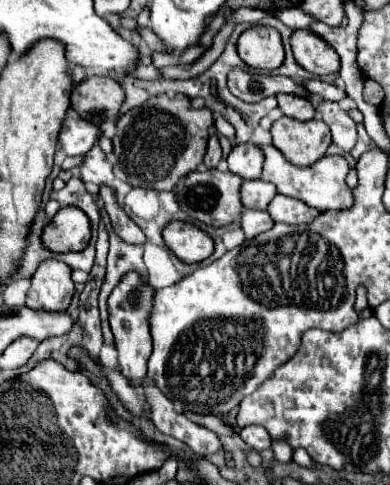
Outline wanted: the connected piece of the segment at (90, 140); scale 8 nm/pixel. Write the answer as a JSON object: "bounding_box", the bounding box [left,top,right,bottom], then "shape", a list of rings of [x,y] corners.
{"bounding_box":[58,118,100,156],"shape":[[[66,118],[58,136],[58,144],[66,156],[82,156],[96,144],[98,136],[100,128],[90,120]]]}

